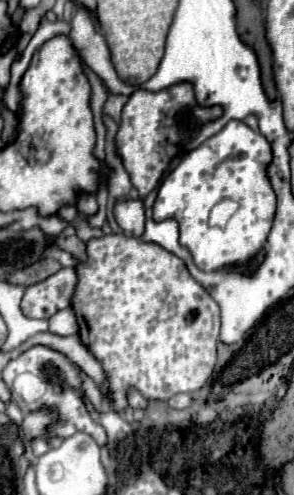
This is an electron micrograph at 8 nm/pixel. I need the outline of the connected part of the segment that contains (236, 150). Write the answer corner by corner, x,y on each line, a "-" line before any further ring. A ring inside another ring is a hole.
229,121
217,135
189,151
183,161
167,173
159,185
153,205
153,219
177,219
181,233
179,241
189,249
195,265
203,271
247,263
263,247
273,225
275,193
265,175
269,161
271,147
267,139
259,131
247,127
243,121
-
223,197
235,199
241,207
231,217
231,225
227,225
227,229
209,227
207,215

